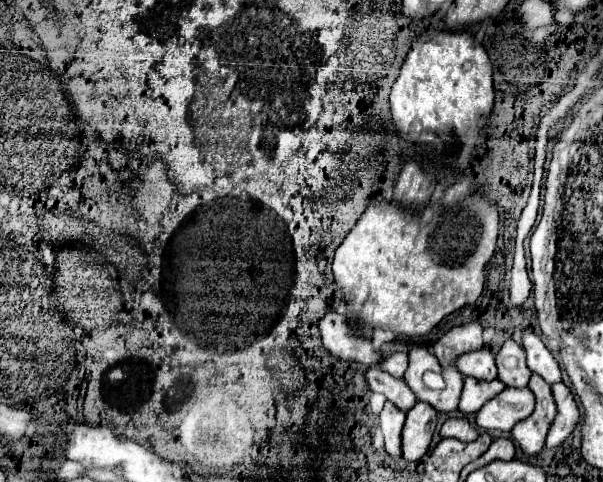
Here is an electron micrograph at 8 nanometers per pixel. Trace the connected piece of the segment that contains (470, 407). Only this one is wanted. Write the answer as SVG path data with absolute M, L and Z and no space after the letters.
M464 378L464 390L460 398L458 410L464 414L476 414L488 400L496 398L506 388L504 382L496 380L476 380L476 378Z

